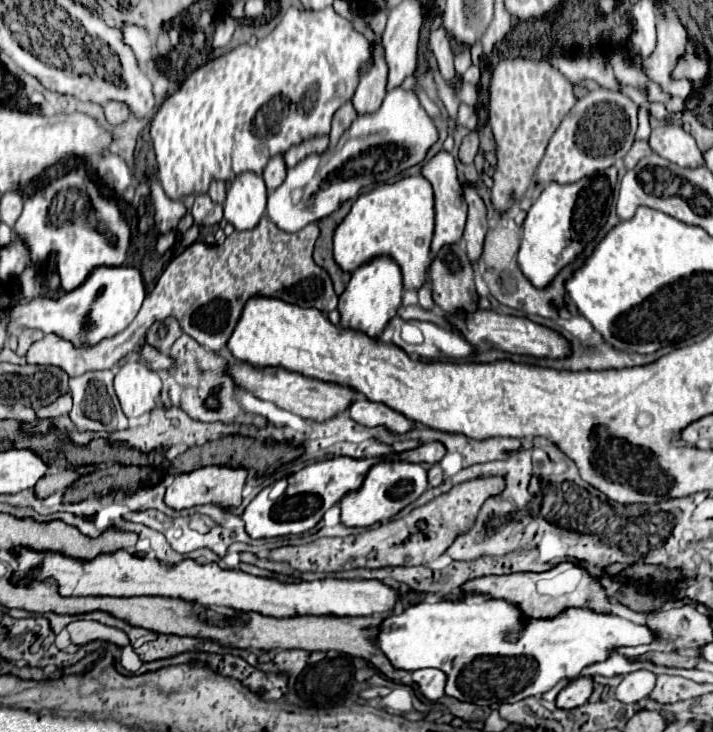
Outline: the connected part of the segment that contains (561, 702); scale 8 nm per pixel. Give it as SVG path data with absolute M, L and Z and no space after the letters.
M580 676L576 680L572 680L566 688L560 690L558 698L556 698L556 706L558 708L578 708L582 704L588 702L592 694L592 678L590 676Z

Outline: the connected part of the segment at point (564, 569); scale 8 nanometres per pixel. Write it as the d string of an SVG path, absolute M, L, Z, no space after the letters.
M560 562L544 572L520 572L508 576L482 576L476 580L468 580L460 586L466 596L490 596L504 598L510 604L516 604L524 616L530 618L552 618L560 616L564 608L588 608L594 612L608 614L610 598L606 590L600 586L600 578L590 574L586 568L580 568L574 562Z

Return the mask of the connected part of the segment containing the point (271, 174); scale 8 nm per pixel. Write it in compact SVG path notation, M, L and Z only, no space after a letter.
M272 156L264 170L264 182L268 186L268 192L274 192L284 182L284 172L286 172L284 156Z

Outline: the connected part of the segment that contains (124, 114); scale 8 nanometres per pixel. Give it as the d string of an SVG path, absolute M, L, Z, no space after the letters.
M108 102L108 106L106 106L104 110L106 110L106 120L108 120L112 126L122 124L122 122L130 116L128 106L126 106L126 104L120 104L120 102Z

